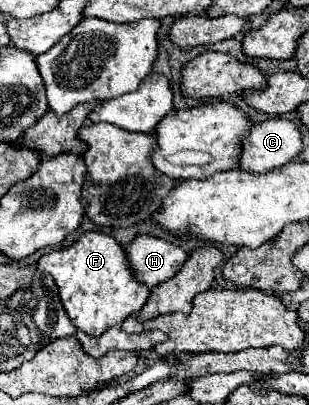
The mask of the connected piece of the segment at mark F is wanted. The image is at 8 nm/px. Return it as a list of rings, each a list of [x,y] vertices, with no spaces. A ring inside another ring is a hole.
[[[86,232],[70,248],[44,254],[36,268],[54,278],[70,322],[88,336],[100,336],[128,316],[136,316],[150,296],[150,288],[132,278],[124,248],[100,232]]]

